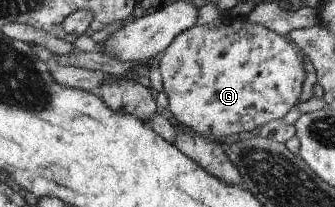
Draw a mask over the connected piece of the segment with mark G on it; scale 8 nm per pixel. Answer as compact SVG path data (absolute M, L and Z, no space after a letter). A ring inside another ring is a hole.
M222 16L212 24L183 30L164 49L164 54L157 63L168 110L176 122L210 140L225 142L239 135L249 135L266 122L282 118L297 104L306 76L304 62L298 53L290 42L274 30L250 24L243 17Z

